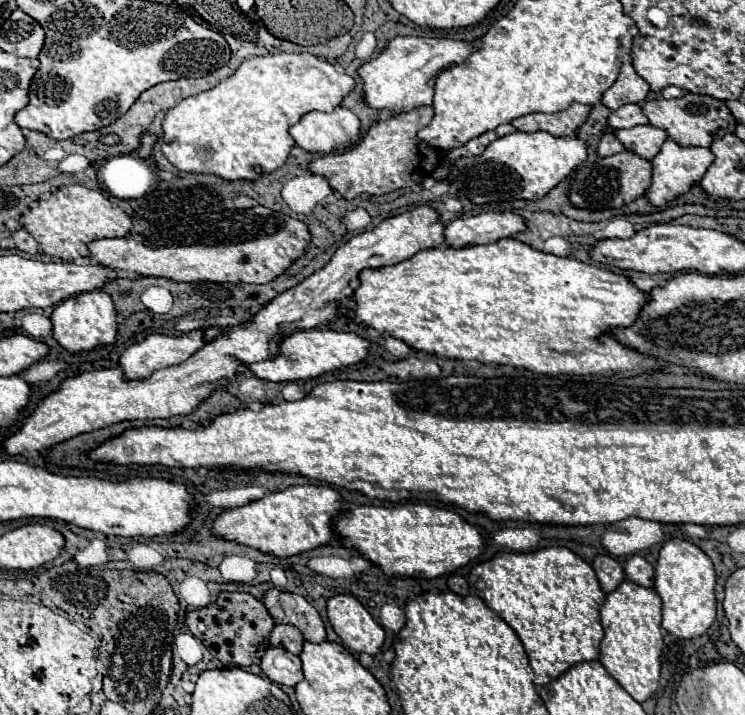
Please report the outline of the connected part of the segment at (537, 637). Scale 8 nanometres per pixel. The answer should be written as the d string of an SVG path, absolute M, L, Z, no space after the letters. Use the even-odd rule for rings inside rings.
M543 548L537 552L521 554L521 552L501 552L493 560L477 564L469 574L469 588L473 594L479 594L483 602L503 618L519 636L529 656L529 664L533 670L533 684L545 686L551 680L559 678L571 666L597 660L599 658L599 644L603 638L603 626L599 620L599 610L605 602L605 594L599 588L597 576L593 568L573 554L567 548Z

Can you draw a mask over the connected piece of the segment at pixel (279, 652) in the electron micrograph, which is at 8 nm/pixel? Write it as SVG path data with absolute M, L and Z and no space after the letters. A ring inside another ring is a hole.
M269 648L261 658L261 670L279 686L295 686L303 680L299 656L293 656L283 648Z

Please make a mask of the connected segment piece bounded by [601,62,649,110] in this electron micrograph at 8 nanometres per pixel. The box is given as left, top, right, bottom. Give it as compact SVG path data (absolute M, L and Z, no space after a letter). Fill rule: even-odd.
M625 62L619 70L619 78L615 80L615 84L603 92L601 102L609 110L617 110L623 104L643 102L647 94L649 94L649 84L641 76L637 76L637 72L629 62Z

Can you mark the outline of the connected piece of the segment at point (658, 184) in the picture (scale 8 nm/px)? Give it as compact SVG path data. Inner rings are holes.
M665 140L661 150L657 152L657 156L651 160L653 180L645 192L649 204L653 204L655 208L661 208L663 204L685 194L693 184L697 184L701 180L701 176L705 174L705 170L709 168L711 162L713 162L713 154L709 148L683 148L683 146L675 144L673 140Z

